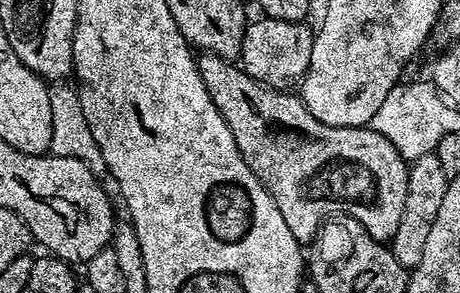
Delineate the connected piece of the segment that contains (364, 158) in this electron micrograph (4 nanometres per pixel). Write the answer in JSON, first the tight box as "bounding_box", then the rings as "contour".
{"bounding_box":[197,54,410,244],"contour":[[[202,54],[197,59],[197,68],[199,77],[203,77],[203,85],[207,85],[211,101],[215,101],[215,109],[219,109],[223,121],[227,121],[231,129],[231,137],[235,137],[235,145],[239,145],[243,161],[247,161],[255,177],[259,177],[259,181],[271,193],[279,213],[283,213],[283,221],[287,221],[287,229],[291,229],[291,237],[295,237],[297,243],[312,244],[322,223],[334,213],[350,215],[355,221],[359,221],[359,225],[363,225],[363,229],[367,229],[373,239],[392,241],[399,229],[399,221],[403,221],[410,164],[387,137],[373,131],[369,125],[323,125],[323,121],[314,117],[296,94],[285,89],[265,87],[255,82],[240,66],[221,59],[218,55]]]}

